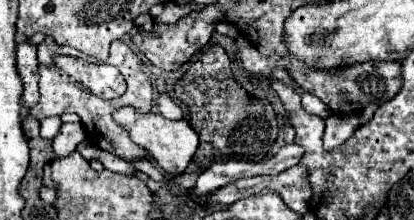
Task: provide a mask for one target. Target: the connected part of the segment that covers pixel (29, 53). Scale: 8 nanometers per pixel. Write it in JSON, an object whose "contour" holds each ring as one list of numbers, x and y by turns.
{"contour":[[22,38,18,42,16,66,24,82,22,106,32,108,38,102,38,58,36,58,36,46,30,44,28,38]]}

